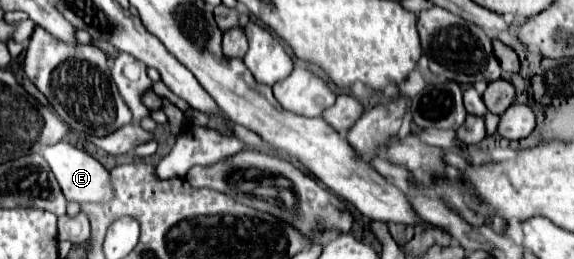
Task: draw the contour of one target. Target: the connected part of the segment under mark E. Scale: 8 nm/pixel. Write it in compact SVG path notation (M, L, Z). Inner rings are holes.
M57 143L51 145L43 151L45 161L49 163L53 175L57 177L63 195L67 197L67 201L77 201L77 203L101 203L101 201L109 201L111 199L111 181L109 181L109 171L97 161L93 159L89 153L77 149L71 143Z

